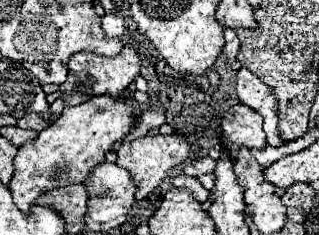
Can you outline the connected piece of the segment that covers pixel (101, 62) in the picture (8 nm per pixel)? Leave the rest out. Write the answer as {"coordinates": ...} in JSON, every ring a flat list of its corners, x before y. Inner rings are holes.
{"coordinates":[[123,47,123,51,117,57,99,57,89,51,81,51,69,59,69,71,77,77,77,83,81,85,83,91,79,93,93,93,93,95,111,95,111,97,121,97,121,93,129,87,129,83,135,81,139,75,139,55,133,47]]}

